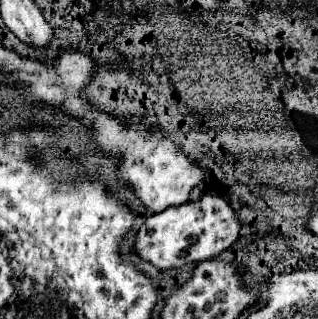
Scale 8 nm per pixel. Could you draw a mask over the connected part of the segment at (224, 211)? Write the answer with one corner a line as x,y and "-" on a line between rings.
202,195
198,201
188,201
178,207
168,207
158,215
148,215
146,223
136,235
136,253
150,261
158,269
182,267
188,263
200,263
214,259
228,249
240,233
240,221
234,215
232,205
218,195

